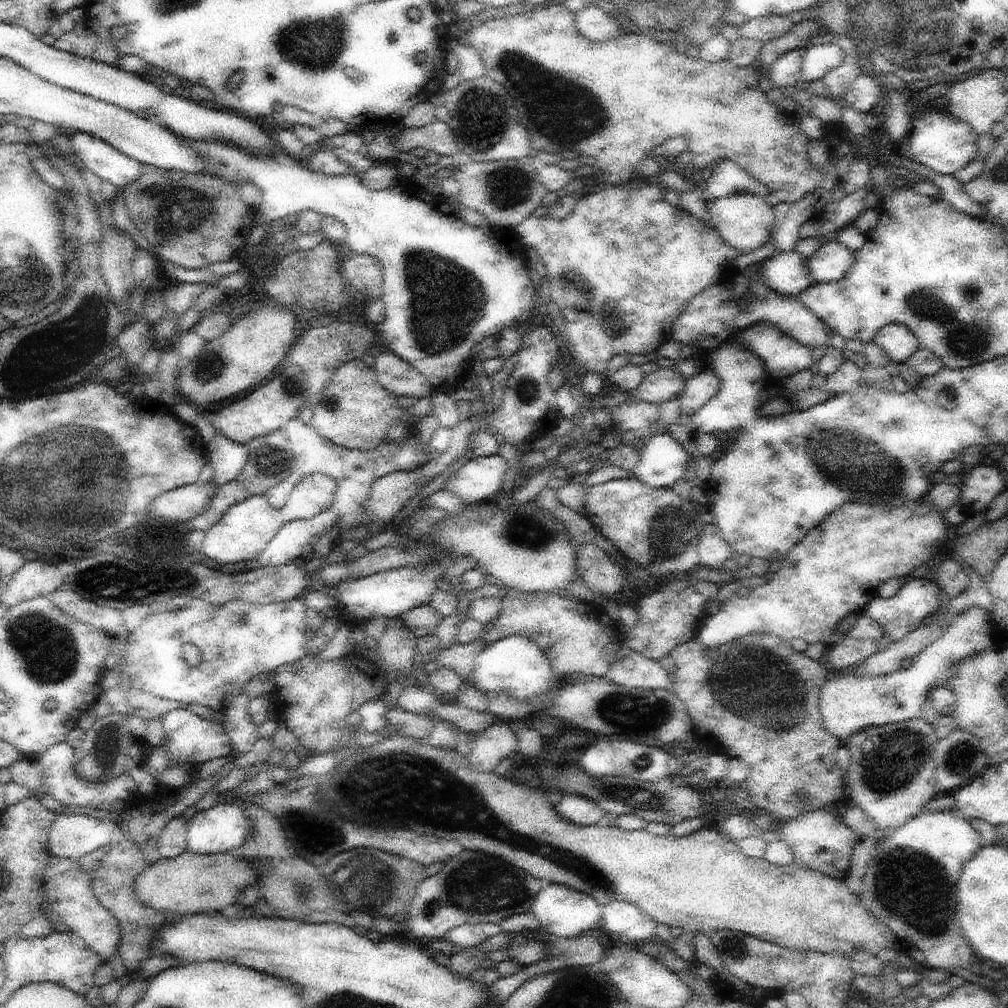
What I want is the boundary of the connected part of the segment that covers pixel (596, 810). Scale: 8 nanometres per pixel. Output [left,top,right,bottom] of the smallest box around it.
[555,794,607,825]

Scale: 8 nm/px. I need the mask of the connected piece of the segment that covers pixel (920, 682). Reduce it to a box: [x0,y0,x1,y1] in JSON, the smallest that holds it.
[819,603,994,745]

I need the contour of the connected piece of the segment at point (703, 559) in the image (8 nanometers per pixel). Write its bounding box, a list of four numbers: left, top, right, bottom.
[698,522,735,569]

